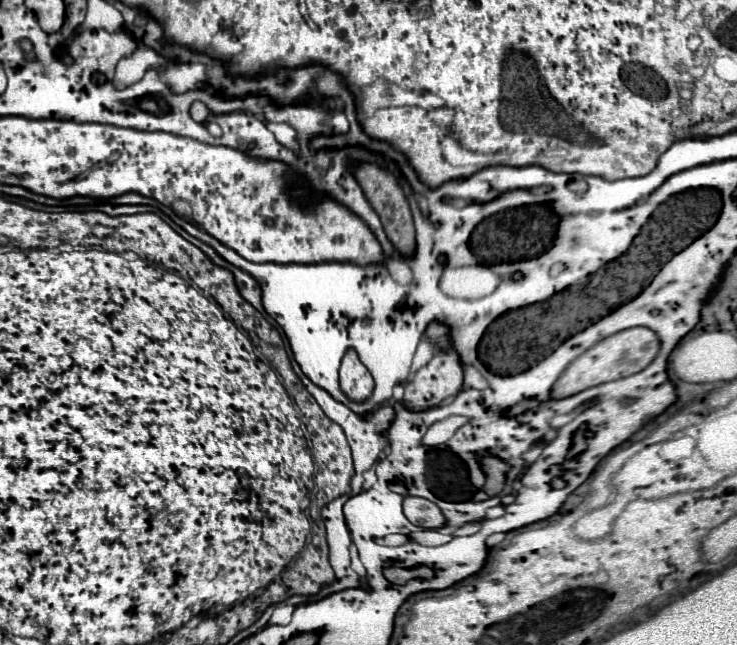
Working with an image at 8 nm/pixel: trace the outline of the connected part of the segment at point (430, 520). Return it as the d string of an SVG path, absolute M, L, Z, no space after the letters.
M405 496L403 512L413 524L421 528L441 528L445 524L441 510L431 500L425 500L425 498Z

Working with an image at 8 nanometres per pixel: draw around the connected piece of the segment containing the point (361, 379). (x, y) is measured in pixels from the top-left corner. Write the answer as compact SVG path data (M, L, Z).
M349 350L341 362L339 384L343 394L353 402L365 402L373 392L373 378L369 370L361 364L355 350Z

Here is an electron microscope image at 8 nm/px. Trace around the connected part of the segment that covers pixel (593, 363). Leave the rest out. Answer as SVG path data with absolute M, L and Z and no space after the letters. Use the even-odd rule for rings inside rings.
M649 328L621 330L621 332L601 340L599 344L595 344L593 348L583 352L575 362L571 362L567 366L567 370L561 374L561 378L555 382L551 396L553 398L565 398L565 396L577 394L581 390L587 390L591 386L641 372L657 356L657 352L659 352L659 338L653 330L649 330Z

